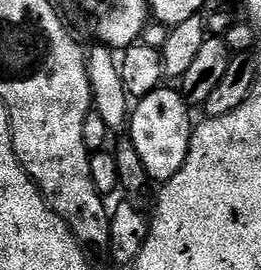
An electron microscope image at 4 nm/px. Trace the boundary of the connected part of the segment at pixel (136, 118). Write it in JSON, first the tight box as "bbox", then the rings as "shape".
{"bbox":[127,85,195,185],"shape":[[[173,85],[156,87],[151,93],[136,100],[127,124],[127,135],[133,140],[135,153],[139,153],[143,169],[147,169],[150,180],[157,182],[158,179],[158,184],[164,185],[171,177],[175,177],[175,173],[179,173],[179,169],[183,169],[195,126],[195,119],[189,114],[189,104]]]}

